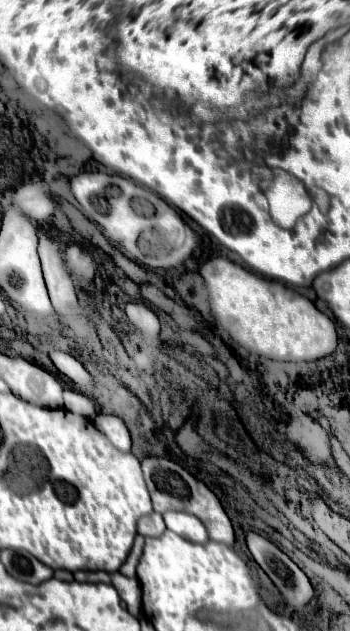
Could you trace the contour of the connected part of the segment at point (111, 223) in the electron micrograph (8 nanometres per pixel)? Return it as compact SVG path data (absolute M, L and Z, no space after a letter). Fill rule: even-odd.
M81 172L71 178L71 192L81 204L83 214L99 226L103 236L113 246L121 248L127 258L139 264L143 262L149 268L177 266L189 256L189 252L197 244L197 235L184 222L178 211L167 206L161 198L157 198L157 194L135 186L127 178L109 176L105 172ZM185 240L189 240L189 252L177 252L177 248L183 246Z

